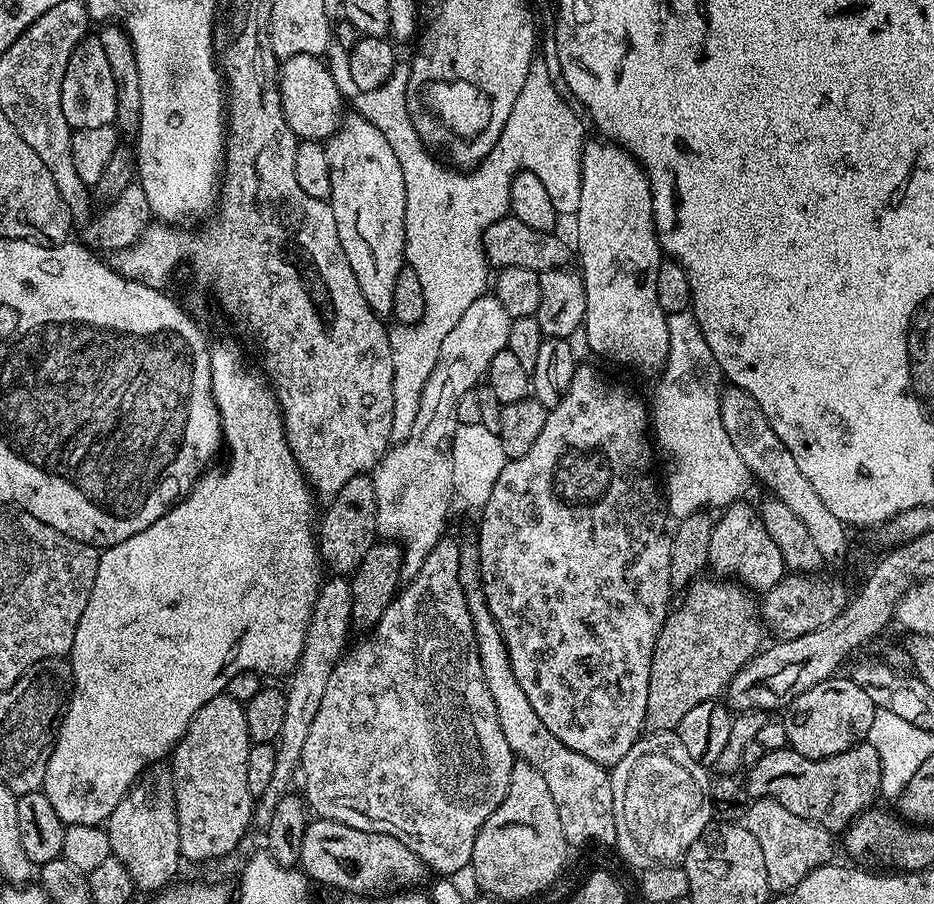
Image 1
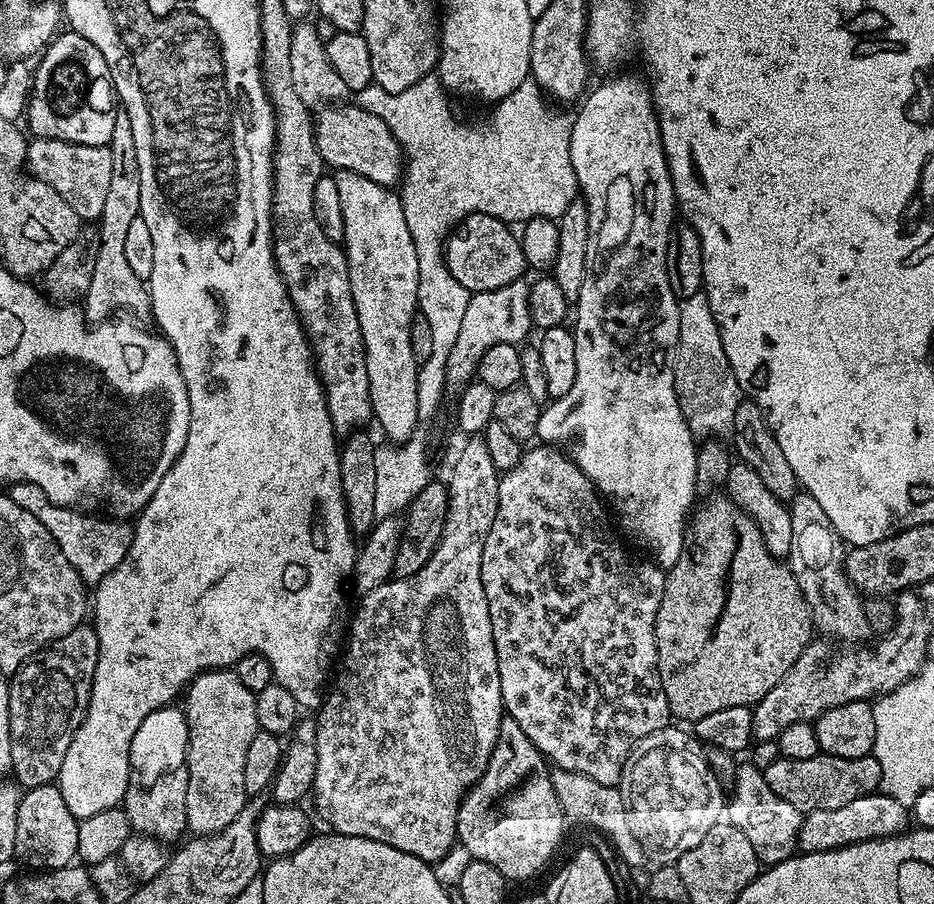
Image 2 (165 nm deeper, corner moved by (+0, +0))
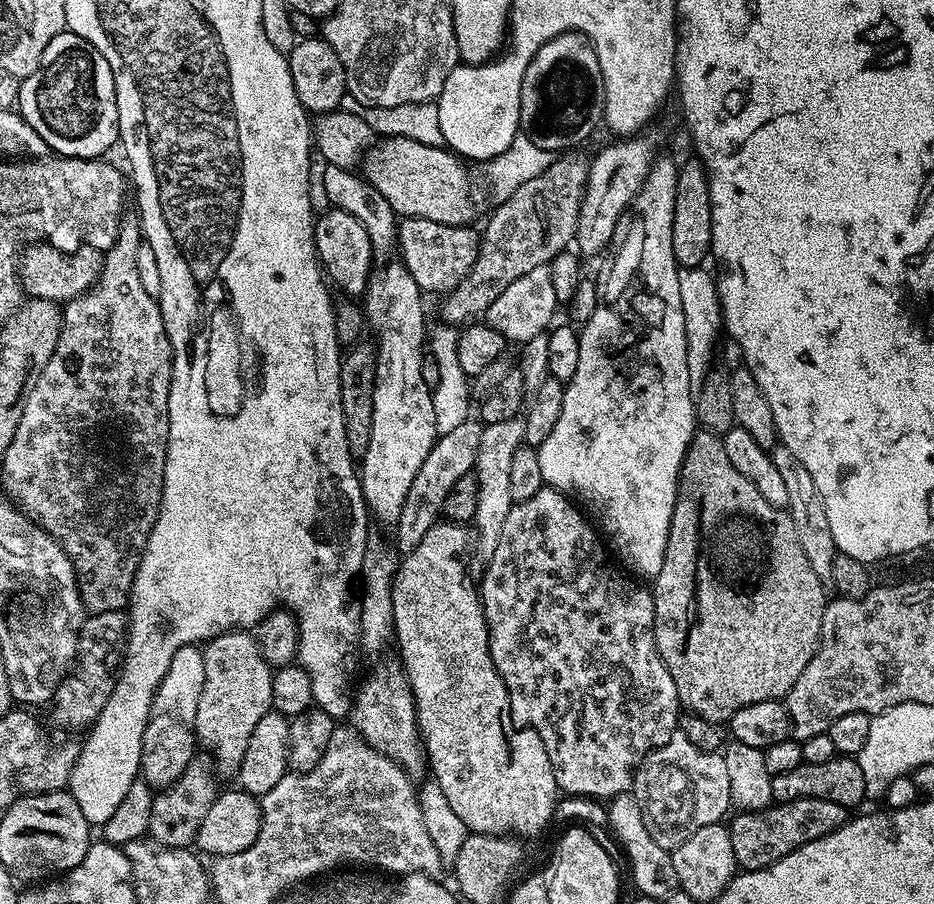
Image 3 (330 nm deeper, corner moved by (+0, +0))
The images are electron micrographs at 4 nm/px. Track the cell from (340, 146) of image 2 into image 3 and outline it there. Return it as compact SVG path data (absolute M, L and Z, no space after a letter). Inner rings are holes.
M405 136L380 138L364 153L362 175L390 202L400 218L426 218L450 226L471 225L476 216L469 165L444 146L414 142Z

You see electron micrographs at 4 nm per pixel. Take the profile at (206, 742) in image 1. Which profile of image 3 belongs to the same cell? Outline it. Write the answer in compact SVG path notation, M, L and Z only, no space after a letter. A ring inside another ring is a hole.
M233 630L215 636L202 648L206 682L198 694L196 738L201 749L209 748L214 768L221 777L235 777L242 766L242 754L254 734L254 726L272 711L273 669L262 658L255 635L248 630Z

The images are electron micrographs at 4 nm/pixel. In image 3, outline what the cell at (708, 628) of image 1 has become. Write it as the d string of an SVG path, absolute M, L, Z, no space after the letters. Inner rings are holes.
M697 431L688 443L680 467L680 485L676 487L674 514L666 542L666 558L662 562L662 570L658 570L654 578L653 584L656 585L651 585L650 588L654 602L656 649L666 670L670 670L670 678L674 678L674 686L678 690L681 705L693 716L701 716L710 722L723 725L731 720L732 715L742 706L767 700L783 701L794 686L794 682L798 682L798 674L802 674L810 658L814 658L816 647L820 644L822 614L829 602L829 597L824 596L824 583L822 577L814 570L814 566L810 564L810 558L806 558L806 550L802 548L802 542L798 542L798 530L787 511L770 506L770 502L766 502L766 498L758 494L754 482L750 482L750 478L745 478L744 475L738 474L738 470L734 470L734 462L730 462L723 439L717 433Z

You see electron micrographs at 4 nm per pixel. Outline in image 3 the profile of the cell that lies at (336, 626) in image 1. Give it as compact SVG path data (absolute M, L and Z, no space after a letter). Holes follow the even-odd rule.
M469 418L462 422L462 426L454 426L454 430L437 435L436 444L430 450L430 454L426 454L426 462L422 462L418 474L414 474L414 482L410 482L406 502L402 502L394 525L394 544L401 553L414 550L414 546L422 542L426 530L430 530L430 526L434 526L441 519L446 498L450 490L454 490L454 482L469 475L476 465L476 455L483 433L484 424L479 419Z

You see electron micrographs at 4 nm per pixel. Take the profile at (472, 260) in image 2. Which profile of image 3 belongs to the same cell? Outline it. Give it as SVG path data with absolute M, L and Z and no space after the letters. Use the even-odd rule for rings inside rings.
M404 218L399 221L396 243L400 260L406 266L410 278L418 282L421 293L453 292L458 282L470 274L470 266L474 266L480 249L480 236L474 229L466 224L450 226L442 222L430 222L426 218Z

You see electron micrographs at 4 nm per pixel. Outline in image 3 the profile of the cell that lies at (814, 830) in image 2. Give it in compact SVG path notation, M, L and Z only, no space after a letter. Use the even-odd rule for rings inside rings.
M798 798L785 804L776 802L760 812L737 811L735 815L731 817L732 824L729 823L727 829L730 846L734 846L737 869L745 872L762 870L786 858L786 854L806 846L806 842L826 838L826 834L838 830L850 819L849 809L838 802L826 802L826 798Z

